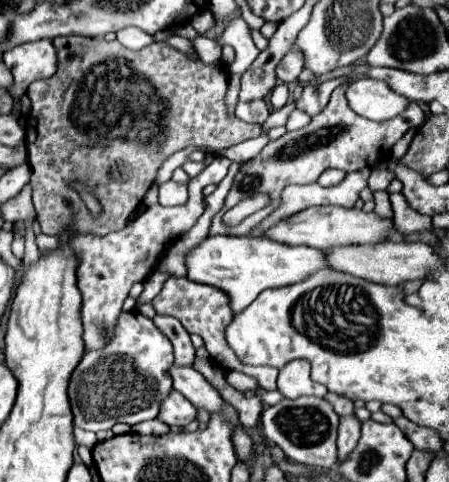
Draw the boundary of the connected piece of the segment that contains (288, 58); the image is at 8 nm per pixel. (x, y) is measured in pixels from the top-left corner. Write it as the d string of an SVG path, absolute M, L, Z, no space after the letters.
M291 48L291 50L283 56L283 60L277 64L277 68L275 68L277 78L279 78L281 82L285 82L285 84L295 82L297 76L301 74L301 70L303 70L303 54L301 54L301 50L297 50L297 48Z

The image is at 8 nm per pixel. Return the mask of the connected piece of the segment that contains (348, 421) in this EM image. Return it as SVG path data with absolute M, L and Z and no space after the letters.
M355 416L339 418L339 438L337 438L339 462L343 462L347 454L355 448L355 444L359 442L359 432L361 432L361 422Z

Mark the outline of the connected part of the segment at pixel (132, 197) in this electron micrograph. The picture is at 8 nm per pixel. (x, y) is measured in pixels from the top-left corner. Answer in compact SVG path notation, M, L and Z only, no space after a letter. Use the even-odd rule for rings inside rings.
M59 36L53 40L57 52L59 52L59 70L57 74L53 74L51 78L47 80L37 80L33 82L29 88L27 88L27 96L31 98L33 102L33 108L27 116L27 150L29 150L29 166L31 166L31 186L33 186L33 206L35 206L35 212L37 212L37 220L41 224L41 230L43 234L51 234L51 236L61 236L65 232L73 232L73 234L97 234L97 236L103 236L103 234L109 234L109 232L117 232L117 230L123 230L129 216L137 210L139 202L143 200L145 192L151 188L151 184L155 182L155 176L157 176L157 170L159 166L163 164L163 160L167 160L171 154L175 154L177 150L183 150L187 146L195 146L195 148L201 148L205 152L211 152L213 156L217 156L221 150L225 148L231 148L243 140L249 140L249 138L257 138L263 134L263 126L261 124L247 124L235 116L231 116L227 112L227 106L225 106L225 94L227 94L227 88L229 88L229 72L223 64L205 64L203 60L199 58L191 58L189 54L181 52L181 50L175 50L175 48L169 48L167 44L163 42L153 42L149 46L145 46L143 50L127 50L123 48L117 40L115 42L107 42L107 40L97 40L97 38L85 38L85 36ZM73 182L79 182L83 186L87 186L87 190L99 200L101 204L101 214L93 216L89 212L89 208L85 206L81 194L73 188Z

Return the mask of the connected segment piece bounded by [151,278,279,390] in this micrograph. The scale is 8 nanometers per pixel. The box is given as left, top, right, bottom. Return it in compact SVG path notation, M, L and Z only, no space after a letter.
M169 278L161 292L153 298L153 308L157 314L169 314L169 316L175 316L183 328L187 328L187 332L195 332L203 338L205 342L205 348L209 350L209 356L211 360L223 368L223 370L239 370L247 376L253 376L257 378L259 386L265 388L265 390L275 390L275 380L277 380L277 372L275 368L267 368L267 366L245 366L237 360L237 356L233 354L233 350L227 346L225 342L225 328L227 324L231 322L233 318L233 312L231 312L231 304L229 304L229 296L225 292L219 292L217 288L211 288L207 284L197 284L197 282L191 282L189 278Z

